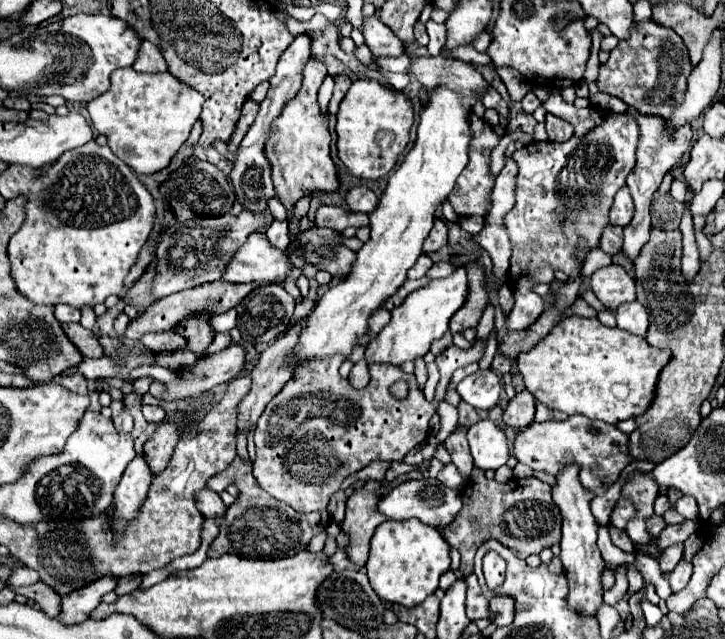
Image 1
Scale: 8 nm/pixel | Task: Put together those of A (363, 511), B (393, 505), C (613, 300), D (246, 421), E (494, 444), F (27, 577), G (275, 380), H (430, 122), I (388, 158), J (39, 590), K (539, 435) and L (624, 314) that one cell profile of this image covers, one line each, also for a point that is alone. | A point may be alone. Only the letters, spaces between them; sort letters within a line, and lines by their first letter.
A
B
C
D G
E
F
H
I
J
K
L

